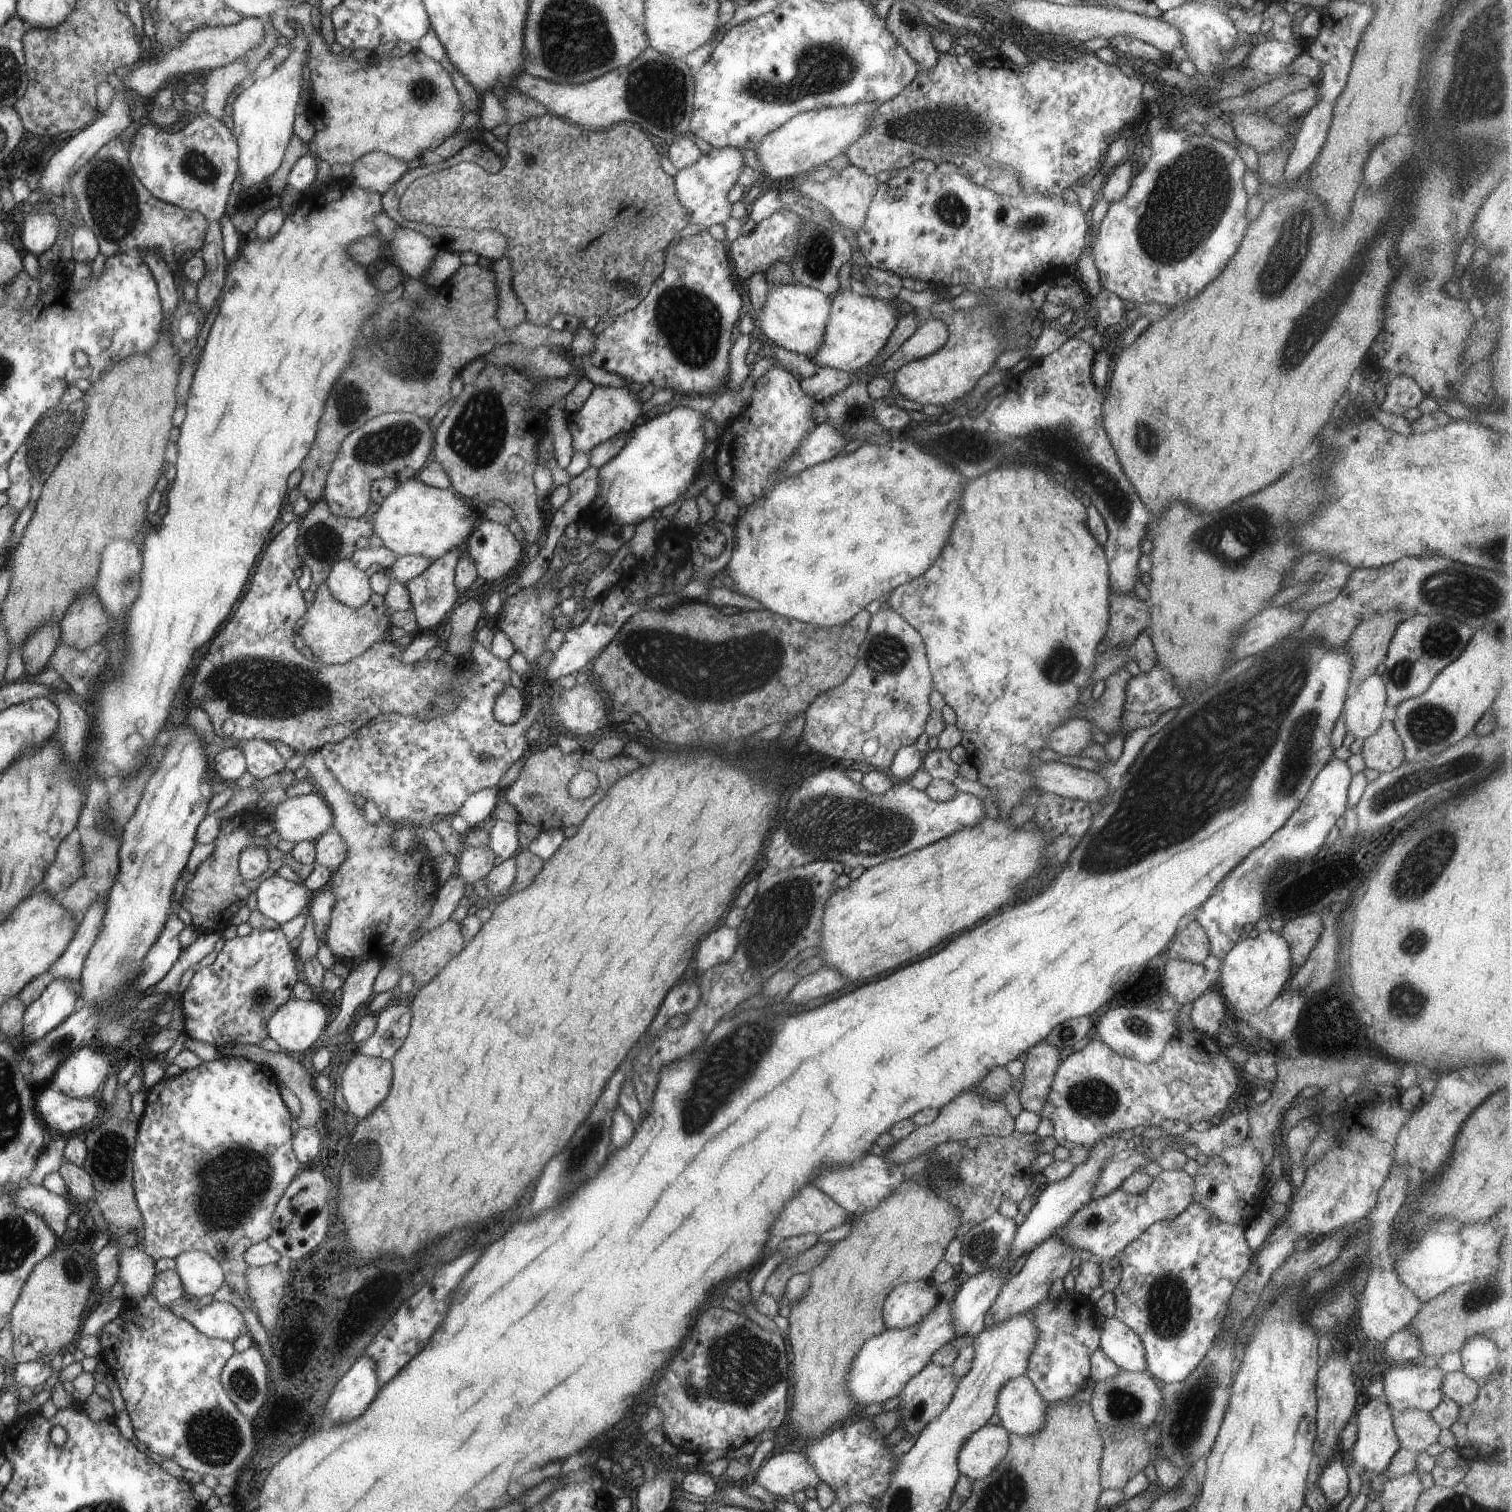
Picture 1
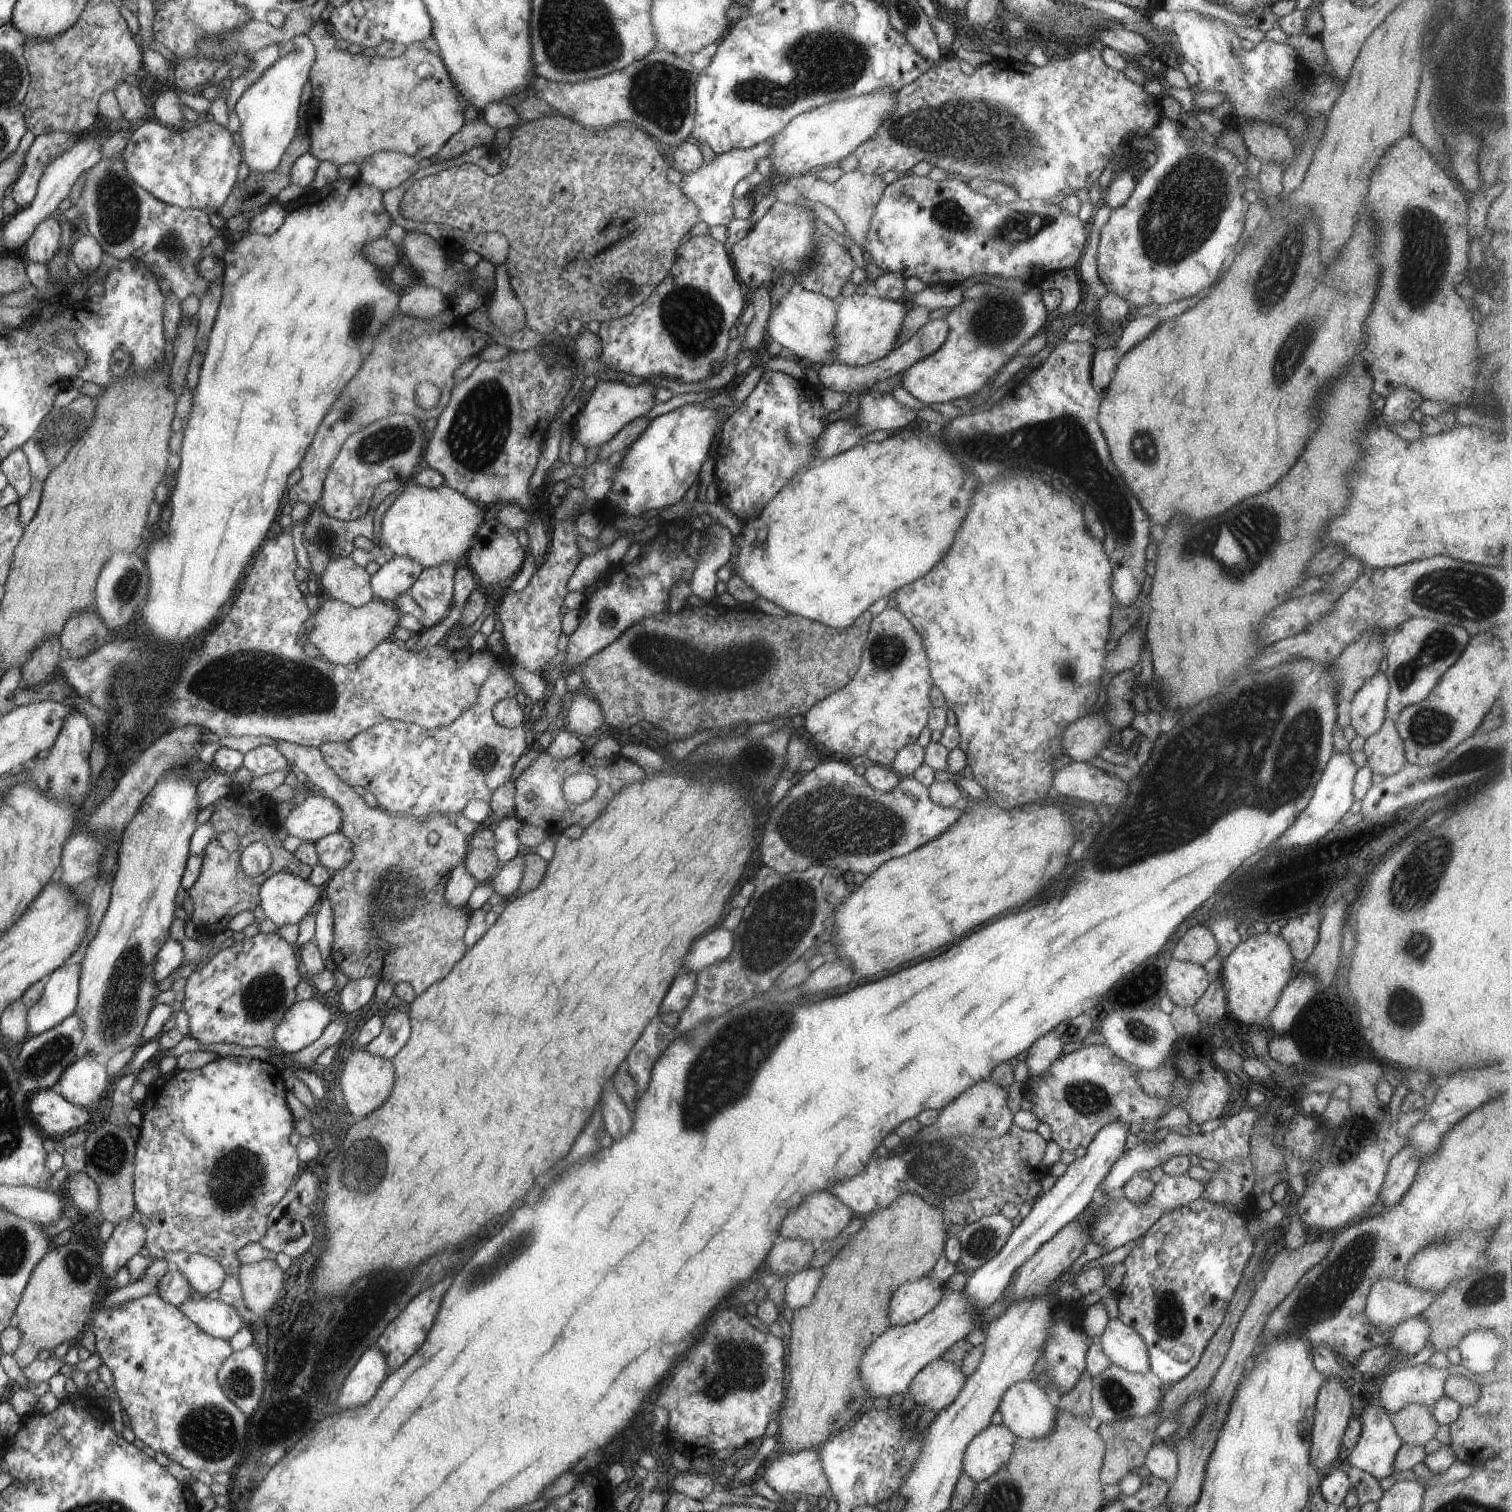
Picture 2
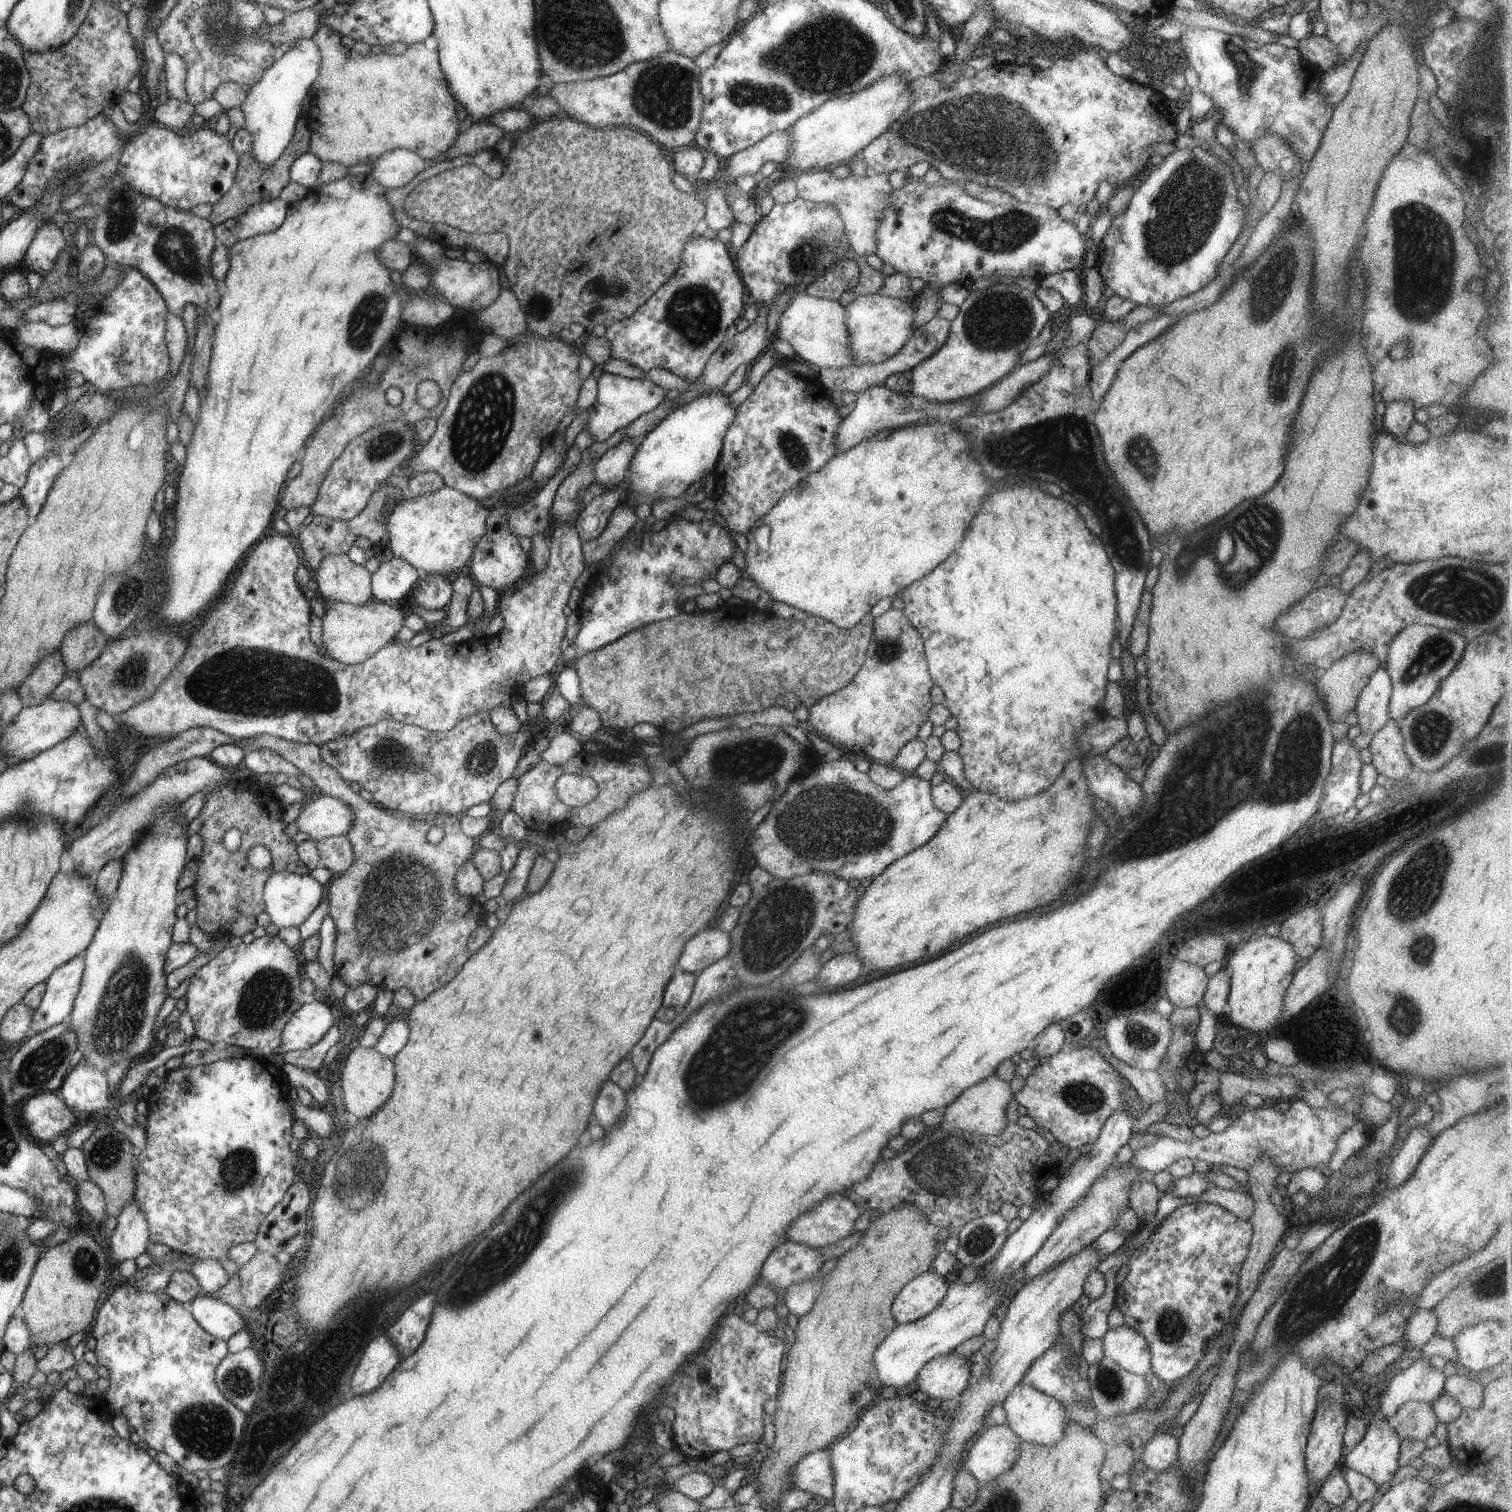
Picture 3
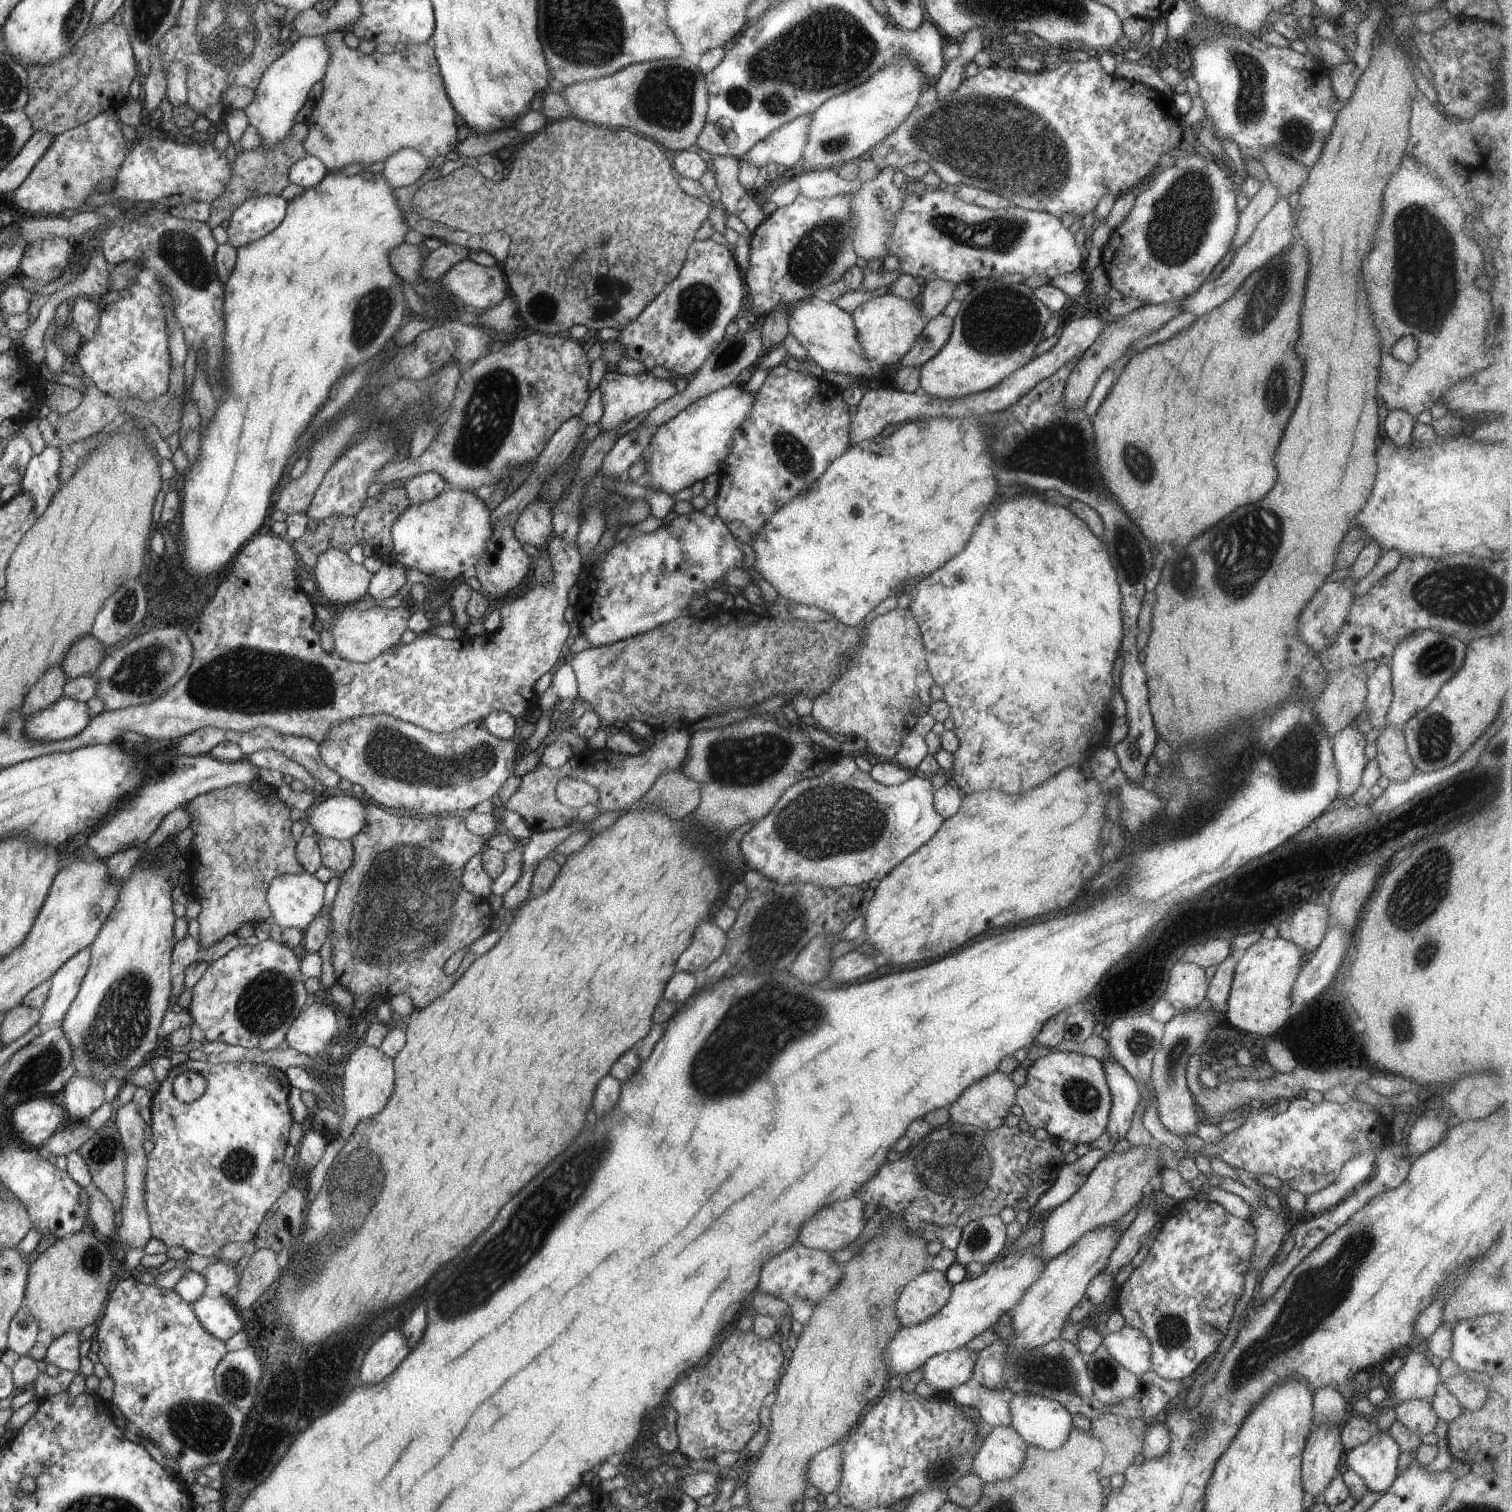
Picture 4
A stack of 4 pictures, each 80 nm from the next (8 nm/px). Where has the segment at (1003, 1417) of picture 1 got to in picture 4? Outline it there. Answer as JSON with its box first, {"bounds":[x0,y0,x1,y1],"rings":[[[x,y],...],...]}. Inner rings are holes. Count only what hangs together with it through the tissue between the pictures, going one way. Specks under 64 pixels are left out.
{"bounds":[1009,1393,1072,1451],"rings":[[[1009,1393],[1011,1415],[1013,1418],[1011,1426],[1029,1445],[1047,1450],[1055,1451],[1062,1448],[1068,1440],[1072,1426],[1072,1415],[1059,1402],[1046,1397],[1022,1393],[1014,1395]]]}

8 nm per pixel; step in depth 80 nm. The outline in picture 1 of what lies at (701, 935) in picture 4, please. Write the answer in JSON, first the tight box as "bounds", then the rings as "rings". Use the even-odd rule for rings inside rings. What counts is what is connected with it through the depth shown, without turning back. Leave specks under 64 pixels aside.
{"bounds":[694,926,739,971],"rings":[[[726,926],[716,928],[698,944],[698,950],[694,956],[694,968],[706,971],[726,963],[734,956],[739,942],[736,929],[726,928]]]}

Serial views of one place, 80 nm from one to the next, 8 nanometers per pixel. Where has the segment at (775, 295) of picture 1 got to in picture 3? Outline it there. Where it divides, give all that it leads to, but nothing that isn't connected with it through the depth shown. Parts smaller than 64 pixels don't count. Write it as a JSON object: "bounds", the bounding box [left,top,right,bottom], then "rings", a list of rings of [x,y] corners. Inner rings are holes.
{"bounds":[777,287,856,369],"rings":[[[795,287],[791,294],[790,306],[779,318],[777,335],[787,340],[796,350],[796,359],[808,362],[822,369],[841,369],[854,366],[856,362],[851,353],[849,334],[845,323],[846,309],[839,301],[817,299]]]}

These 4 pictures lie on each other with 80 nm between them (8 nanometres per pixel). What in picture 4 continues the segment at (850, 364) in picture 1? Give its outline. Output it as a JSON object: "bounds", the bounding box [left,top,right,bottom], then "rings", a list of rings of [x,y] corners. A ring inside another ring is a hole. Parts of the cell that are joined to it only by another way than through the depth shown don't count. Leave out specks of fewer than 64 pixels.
{"bounds":[851,293,928,367],"rings":[[[892,293],[872,297],[871,300],[864,302],[851,312],[851,315],[863,351],[871,362],[880,367],[897,367],[928,322],[918,302],[898,298],[898,295]]]}

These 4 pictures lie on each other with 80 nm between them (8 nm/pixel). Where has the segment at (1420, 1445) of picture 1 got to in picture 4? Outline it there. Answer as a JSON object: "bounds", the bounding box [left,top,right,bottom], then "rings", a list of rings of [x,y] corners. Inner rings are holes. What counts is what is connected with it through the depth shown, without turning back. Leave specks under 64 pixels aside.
{"bounds":[1393,1399,1438,1437],"rings":[[[1426,1399],[1404,1401],[1393,1409],[1394,1419],[1398,1419],[1406,1428],[1419,1437],[1432,1432],[1438,1424],[1438,1417],[1431,1403]]]}

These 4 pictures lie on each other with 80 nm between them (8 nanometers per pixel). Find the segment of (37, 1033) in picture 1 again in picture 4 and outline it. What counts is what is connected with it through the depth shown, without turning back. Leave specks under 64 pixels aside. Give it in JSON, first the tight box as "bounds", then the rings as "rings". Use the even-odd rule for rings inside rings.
{"bounds":[38,946,91,1030],"rings":[[[88,946],[69,958],[50,978],[51,987],[42,1008],[43,1015],[38,1022],[40,1028],[46,1030],[52,1025],[60,1024],[72,1001],[77,997],[90,961],[91,948]]]}

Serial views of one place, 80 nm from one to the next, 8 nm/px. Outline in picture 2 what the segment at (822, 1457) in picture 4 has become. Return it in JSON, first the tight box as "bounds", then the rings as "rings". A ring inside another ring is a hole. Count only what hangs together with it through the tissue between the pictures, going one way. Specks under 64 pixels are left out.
{"bounds":[764,1450,835,1504],"rings":[[[818,1450],[798,1452],[798,1454],[780,1454],[779,1458],[770,1460],[765,1469],[764,1482],[778,1495],[787,1493],[812,1494],[826,1496],[830,1504],[835,1500],[830,1492],[820,1454]]]}

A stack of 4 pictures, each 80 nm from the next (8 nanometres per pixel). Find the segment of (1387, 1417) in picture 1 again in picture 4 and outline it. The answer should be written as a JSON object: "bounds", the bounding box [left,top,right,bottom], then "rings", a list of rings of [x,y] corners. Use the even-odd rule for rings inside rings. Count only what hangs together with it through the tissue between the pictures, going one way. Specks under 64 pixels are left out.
{"bounds":[1346,1431,1401,1493],"rings":[[[1376,1431],[1366,1444],[1347,1452],[1346,1464],[1372,1493],[1385,1493],[1397,1477],[1401,1453],[1399,1444],[1387,1431]]]}

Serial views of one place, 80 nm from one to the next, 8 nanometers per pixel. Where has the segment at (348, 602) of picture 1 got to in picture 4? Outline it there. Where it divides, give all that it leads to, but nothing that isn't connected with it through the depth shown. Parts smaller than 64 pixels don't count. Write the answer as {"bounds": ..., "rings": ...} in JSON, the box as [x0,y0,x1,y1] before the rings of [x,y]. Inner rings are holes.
{"bounds":[311,549,373,606],"rings":[[[338,549],[324,551],[311,573],[316,595],[336,606],[351,606],[368,598],[369,582],[373,580],[364,565],[354,564],[345,551]]]}

